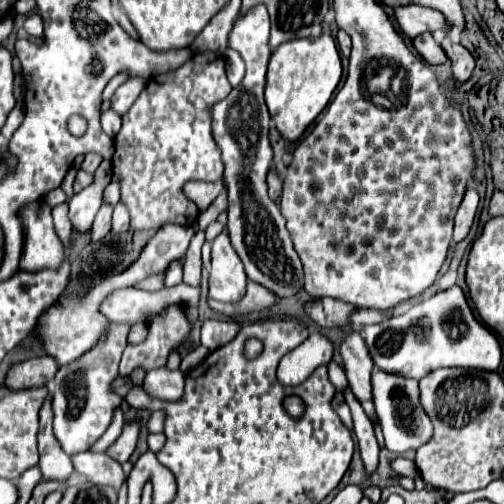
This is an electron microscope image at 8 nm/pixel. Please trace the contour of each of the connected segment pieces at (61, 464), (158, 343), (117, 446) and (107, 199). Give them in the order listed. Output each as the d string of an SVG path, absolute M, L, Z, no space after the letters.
M50 396L40 410L40 428L38 428L38 452L40 462L38 468L42 472L42 480L58 480L62 484L68 482L72 474L72 460L58 448L58 442L52 434L52 408Z
M180 304L168 306L164 312L156 314L150 320L150 324L148 324L148 336L146 336L144 342L140 342L140 344L128 344L126 346L124 356L122 356L122 362L120 362L120 370L118 370L120 376L122 378L128 378L138 368L142 368L144 372L150 372L150 370L156 370L156 368L166 366L170 352L172 350L178 350L182 346L182 342L190 336L190 330L192 330L192 324L186 318L186 310Z
M130 420L124 424L122 434L106 451L106 453L120 464L128 461L133 454L140 434L140 422Z
M112 180L108 186L106 186L106 190L104 190L104 198L102 198L102 202L104 204L110 204L112 208L118 204L118 200L120 200L120 196L118 196L118 180Z

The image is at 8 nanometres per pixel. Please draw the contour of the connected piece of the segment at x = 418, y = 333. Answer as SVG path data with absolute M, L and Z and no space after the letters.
M460 286L438 292L430 300L420 302L416 310L406 312L404 332L400 324L398 318L386 318L380 324L364 326L362 330L370 358L378 370L422 380L422 376L438 368L480 368L496 372L502 362L498 338L474 318Z

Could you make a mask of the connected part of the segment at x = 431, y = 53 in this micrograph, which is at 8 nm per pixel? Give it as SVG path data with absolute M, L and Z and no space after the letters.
M424 32L422 36L416 36L412 38L412 44L416 48L416 52L424 58L424 62L428 64L444 64L448 58L446 54L442 52L442 48L434 42L432 34L430 32Z

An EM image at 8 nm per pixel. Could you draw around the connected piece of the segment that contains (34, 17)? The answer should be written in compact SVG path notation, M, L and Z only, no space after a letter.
M34 12L34 14L30 14L30 16L26 18L24 30L26 30L30 36L34 36L34 38L42 38L42 36L44 36L44 34L42 34L42 18L40 18L38 12Z

